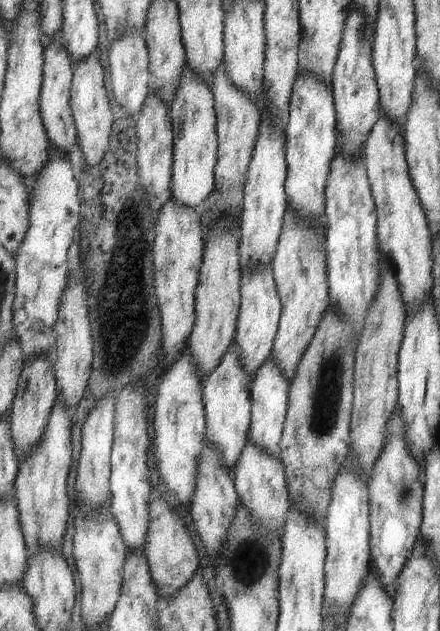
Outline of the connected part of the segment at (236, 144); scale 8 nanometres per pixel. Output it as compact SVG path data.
M223 63L217 69L211 87L215 95L219 154L216 167L215 191L202 205L196 208L201 215L205 239L206 232L209 232L213 224L219 221L219 215L222 220L226 220L229 216L240 218L242 215L247 177L263 122L260 107L253 102L252 97L233 84L228 72L225 71Z

